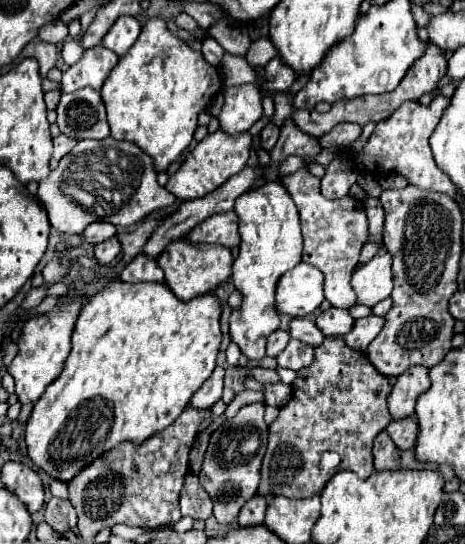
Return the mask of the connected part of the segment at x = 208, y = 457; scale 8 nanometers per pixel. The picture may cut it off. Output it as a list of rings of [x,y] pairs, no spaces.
[[[252,403],[242,407],[236,417],[210,435],[210,443],[202,461],[198,479],[214,503],[214,517],[222,525],[232,525],[246,499],[250,499],[260,481],[260,463],[266,451],[268,425],[264,423],[264,405]]]

